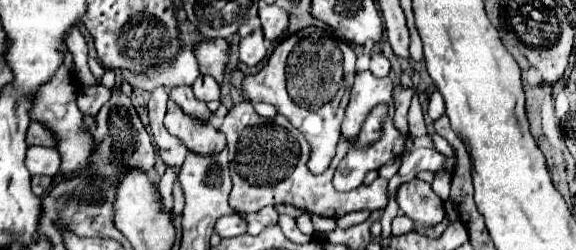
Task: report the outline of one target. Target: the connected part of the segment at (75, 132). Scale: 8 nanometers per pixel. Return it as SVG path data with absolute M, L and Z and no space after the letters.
M66 50L66 70L58 70L58 74L46 84L42 86L42 90L38 90L36 94L36 104L30 112L32 120L38 122L46 122L46 126L50 126L56 134L58 134L58 152L62 156L62 166L60 172L62 174L72 174L78 170L86 168L90 150L94 150L94 140L90 134L86 134L86 130L82 130L82 112L76 106L76 86L74 86L74 66L72 66L72 56Z

